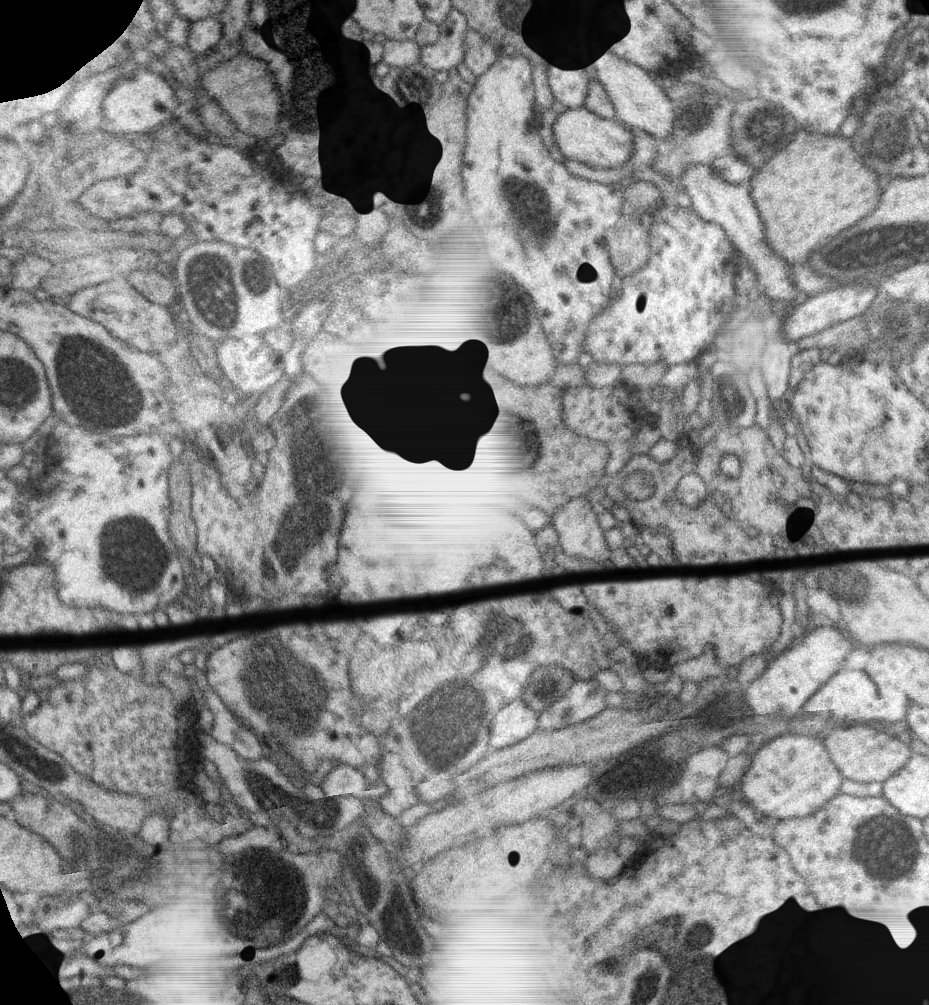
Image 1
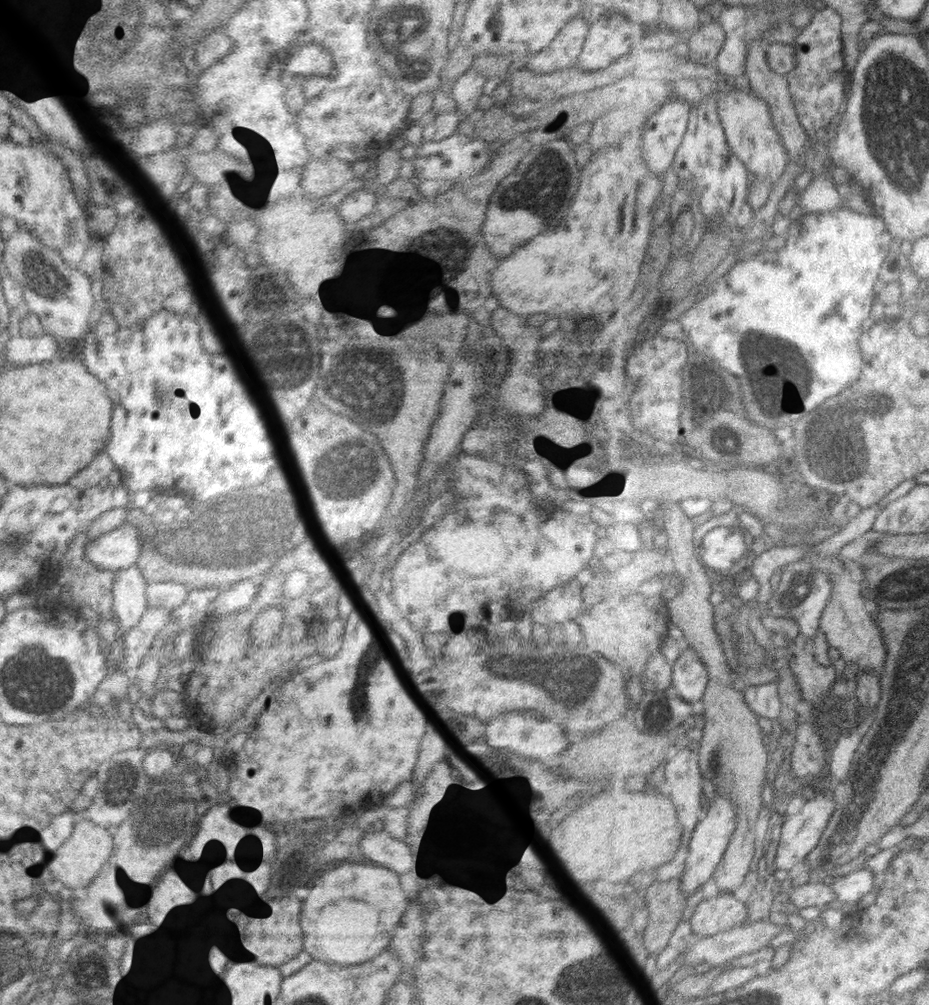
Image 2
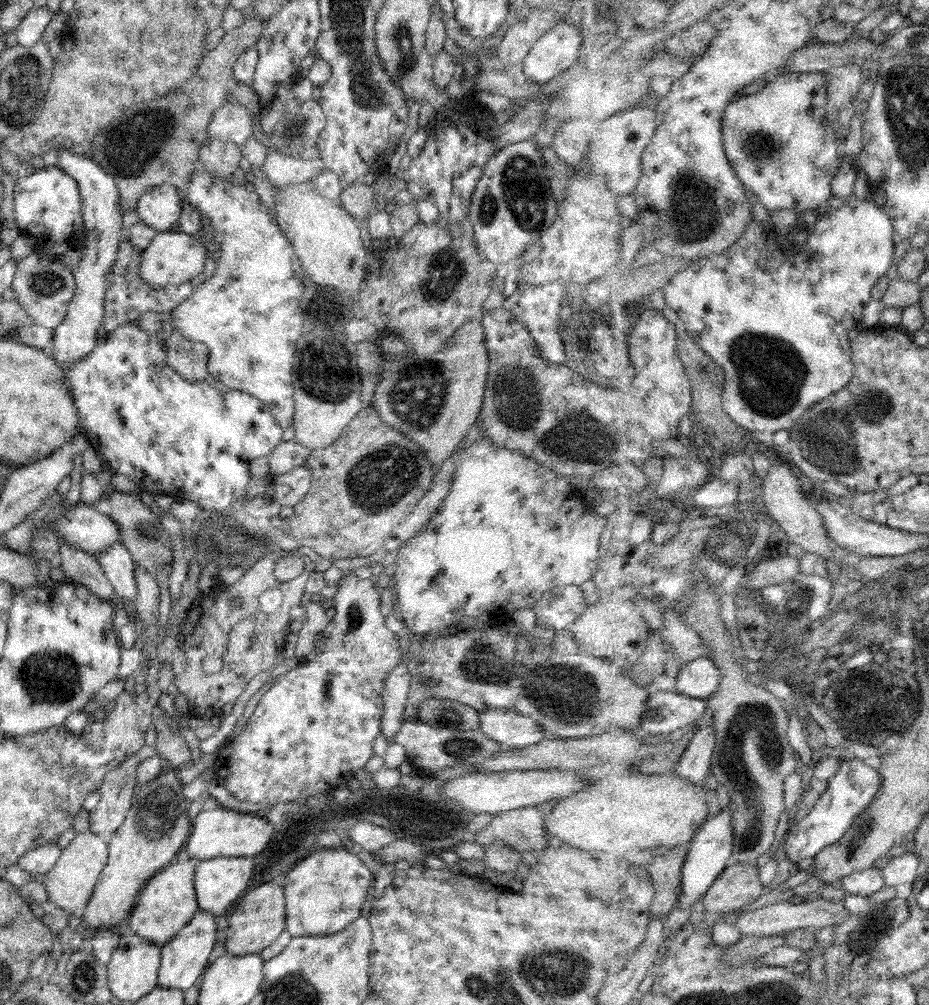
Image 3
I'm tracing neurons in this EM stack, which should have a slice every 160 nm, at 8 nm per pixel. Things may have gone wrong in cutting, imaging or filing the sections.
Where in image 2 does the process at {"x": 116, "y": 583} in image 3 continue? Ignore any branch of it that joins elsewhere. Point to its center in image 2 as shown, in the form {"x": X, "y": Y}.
{"x": 128, "y": 590}

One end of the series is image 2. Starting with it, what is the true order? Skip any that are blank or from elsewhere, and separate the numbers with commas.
2, 3, 1

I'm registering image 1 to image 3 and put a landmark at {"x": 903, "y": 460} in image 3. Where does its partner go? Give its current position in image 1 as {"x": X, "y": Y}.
{"x": 55, "y": 660}

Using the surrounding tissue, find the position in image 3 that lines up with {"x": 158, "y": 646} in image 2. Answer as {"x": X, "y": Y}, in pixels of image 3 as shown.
{"x": 159, "y": 645}

